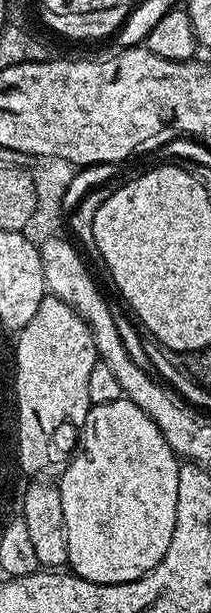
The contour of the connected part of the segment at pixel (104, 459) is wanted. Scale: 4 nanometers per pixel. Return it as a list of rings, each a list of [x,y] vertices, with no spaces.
[[[123,399],[91,408],[82,428],[80,448],[57,482],[60,503],[64,503],[64,527],[68,531],[68,565],[74,576],[101,585],[128,583],[138,581],[162,562],[176,527],[179,464],[160,427],[136,403]]]

